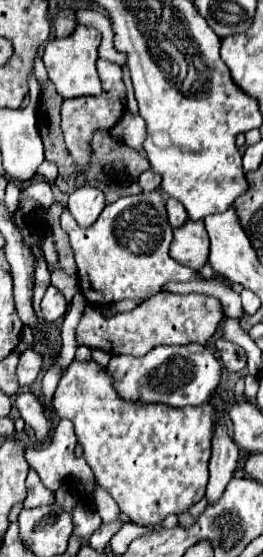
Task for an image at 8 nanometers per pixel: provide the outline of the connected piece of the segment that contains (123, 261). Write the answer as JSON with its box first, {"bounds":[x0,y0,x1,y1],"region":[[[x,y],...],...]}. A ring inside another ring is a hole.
{"bounds":[60,191,204,307],"region":[[[160,191],[124,197],[106,205],[96,223],[88,229],[82,229],[68,209],[64,209],[60,215],[60,227],[70,237],[80,291],[92,305],[102,307],[122,299],[144,301],[162,293],[164,285],[170,281],[204,281],[198,271],[176,263],[168,253],[172,227],[168,223]]]}

